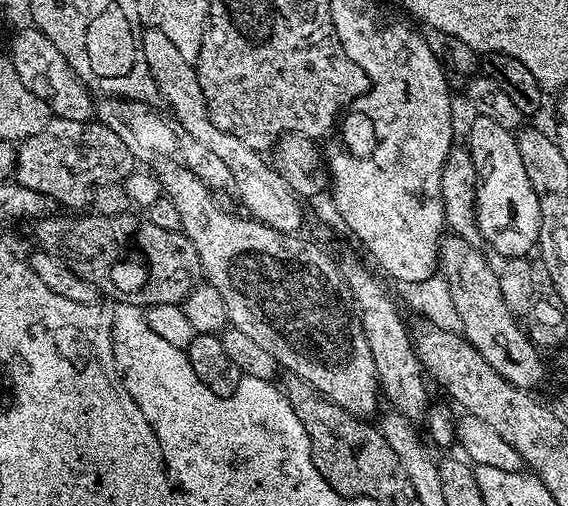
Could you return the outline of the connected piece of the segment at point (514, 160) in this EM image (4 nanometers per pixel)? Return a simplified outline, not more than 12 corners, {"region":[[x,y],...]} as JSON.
{"region":[[477,117],[481,239],[504,260],[540,240],[538,196],[516,134]]}

